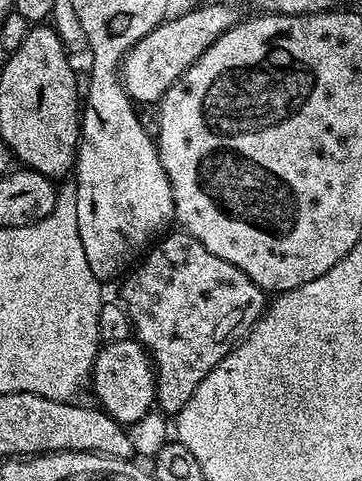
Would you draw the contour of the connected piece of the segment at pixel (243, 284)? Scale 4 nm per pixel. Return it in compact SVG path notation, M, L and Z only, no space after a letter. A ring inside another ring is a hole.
M169 235L159 238L145 252L141 262L121 280L120 299L130 315L133 334L150 353L156 372L157 398L166 399L165 410L174 413L181 408L183 396L195 391L200 381L212 373L214 366L229 355L262 318L268 306L268 295L243 271L236 269L236 265L216 257L216 253L209 251L194 235Z

